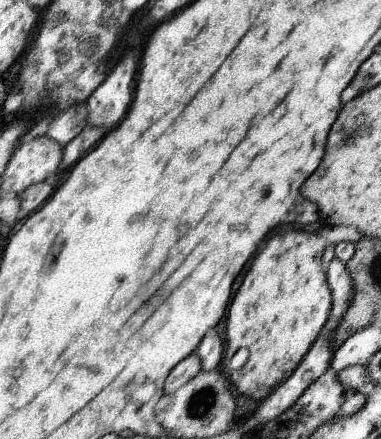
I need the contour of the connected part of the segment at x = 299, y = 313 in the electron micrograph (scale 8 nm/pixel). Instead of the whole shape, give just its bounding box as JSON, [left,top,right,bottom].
[223,225,363,408]

